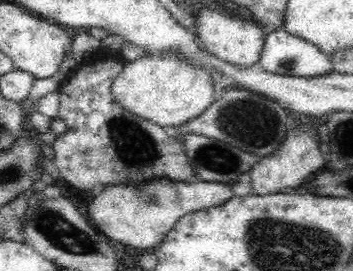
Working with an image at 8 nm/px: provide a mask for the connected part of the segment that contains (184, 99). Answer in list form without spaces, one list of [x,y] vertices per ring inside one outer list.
[[[141,56],[126,63],[113,80],[113,103],[124,111],[161,128],[184,127],[205,112],[216,99],[210,72],[191,66],[173,56]]]

